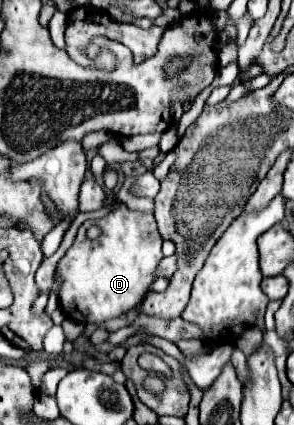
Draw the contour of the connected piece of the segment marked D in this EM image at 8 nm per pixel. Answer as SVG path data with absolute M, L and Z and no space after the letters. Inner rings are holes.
M117 204L99 220L83 222L73 246L57 264L63 280L59 300L65 316L75 322L103 326L105 320L133 310L145 298L155 280L157 264L163 258L161 242L153 212L131 210L125 204ZM91 226L101 228L101 236L97 240L87 238L87 230Z

